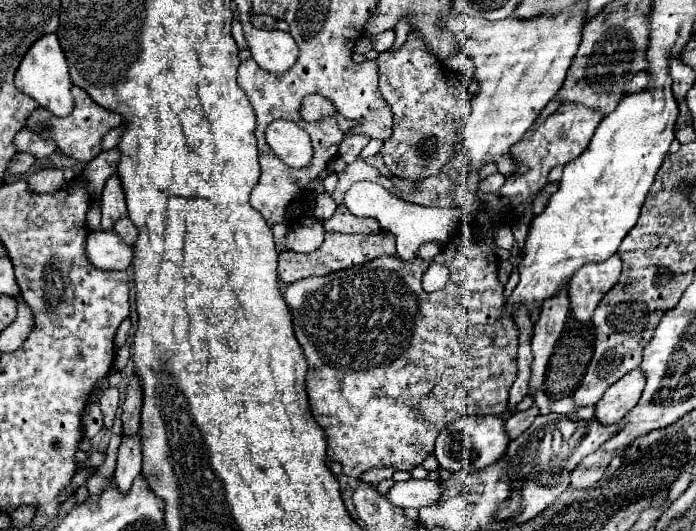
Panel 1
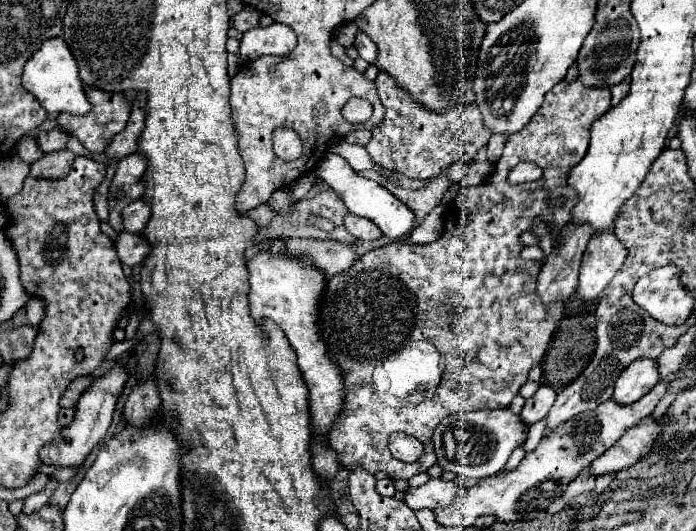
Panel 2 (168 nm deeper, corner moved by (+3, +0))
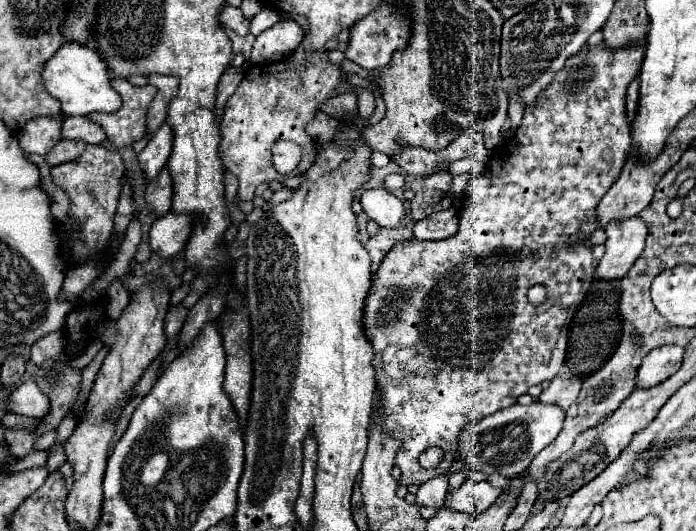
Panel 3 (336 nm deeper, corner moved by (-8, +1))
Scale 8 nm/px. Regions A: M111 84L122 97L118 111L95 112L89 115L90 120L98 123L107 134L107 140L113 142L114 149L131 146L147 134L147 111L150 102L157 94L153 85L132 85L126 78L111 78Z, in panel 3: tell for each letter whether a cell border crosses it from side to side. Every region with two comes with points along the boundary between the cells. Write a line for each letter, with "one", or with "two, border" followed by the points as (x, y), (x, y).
A: one

